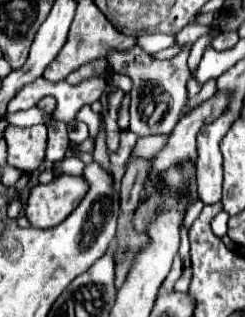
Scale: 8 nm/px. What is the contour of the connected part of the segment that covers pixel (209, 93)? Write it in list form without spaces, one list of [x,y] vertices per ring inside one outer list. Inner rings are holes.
[[[210,80],[208,81],[202,88],[200,93],[198,93],[193,98],[189,99],[185,108],[183,115],[190,110],[190,108],[194,108],[194,106],[197,106],[198,104],[201,104],[204,102],[204,100],[208,100],[208,98],[212,97],[217,91],[216,87],[216,80]]]

